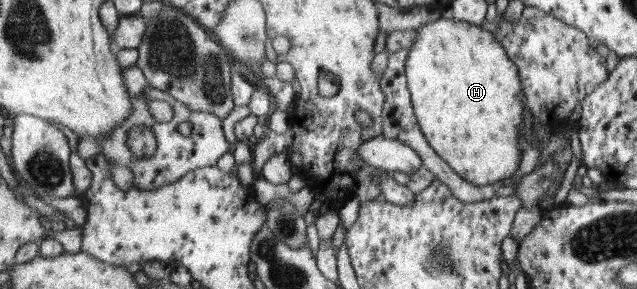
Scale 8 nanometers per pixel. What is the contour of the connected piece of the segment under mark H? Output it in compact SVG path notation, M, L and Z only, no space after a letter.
M442 16L435 21L419 26L416 32L416 40L410 47L410 53L407 54L407 60L405 60L406 81L408 82L414 116L427 143L441 159L445 160L457 172L457 176L461 176L463 180L467 180L467 182L471 182L475 186L487 186L487 184L492 185L495 182L502 181L507 183L509 180L511 182L513 172L517 172L519 162L522 162L521 158L519 158L521 156L519 128L523 124L523 110L525 110L525 104L521 104L521 96L523 96L524 90L524 88L521 88L523 82L519 82L517 65L515 65L515 62L509 56L505 56L503 45L497 42L497 38L493 34L489 34L489 31L481 28L481 25L469 24L469 22L463 22L463 20L453 20L453 18Z

